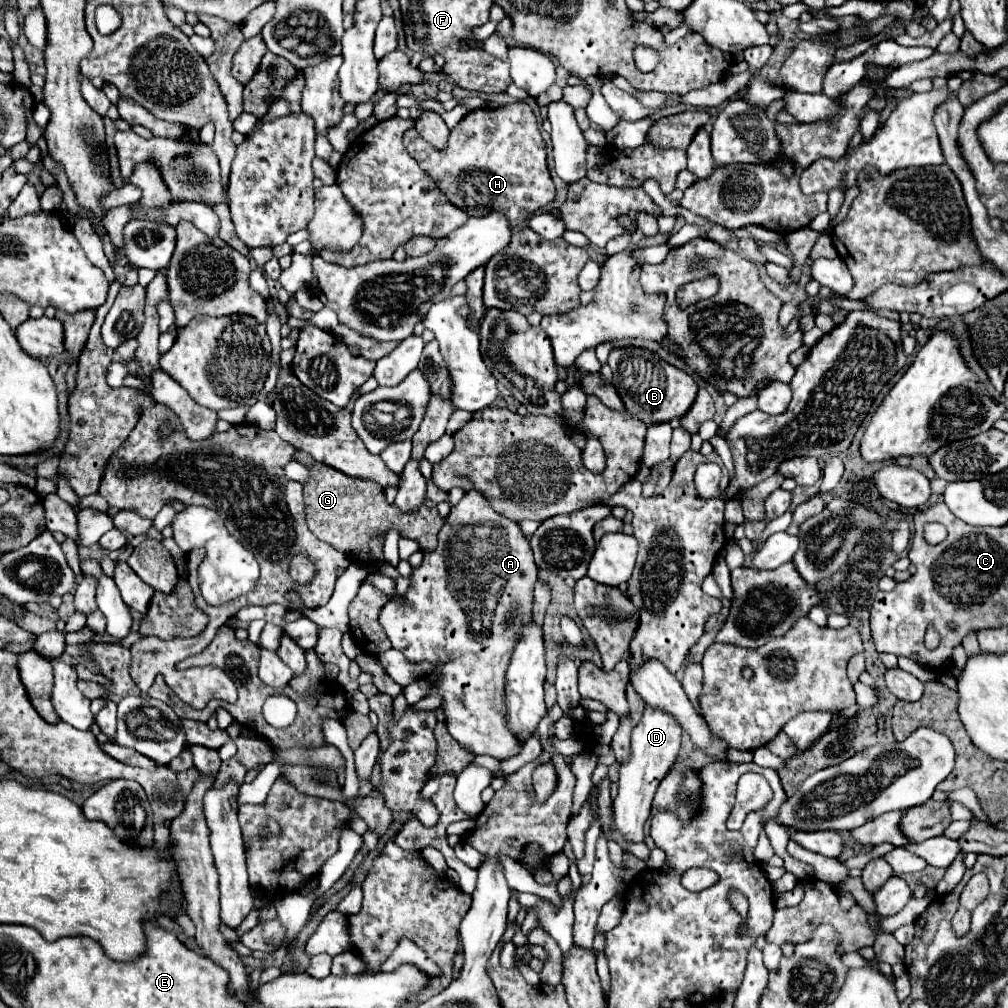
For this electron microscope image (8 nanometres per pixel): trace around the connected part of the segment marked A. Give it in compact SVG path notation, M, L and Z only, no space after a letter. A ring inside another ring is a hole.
M469 491L465 493L465 497L459 501L459 505L453 505L451 507L451 513L449 513L449 519L447 523L443 525L443 529L439 531L439 545L435 551L425 551L423 553L423 563L421 567L415 569L415 573L411 575L411 589L407 591L405 599L411 603L411 605L401 605L397 603L395 599L391 599L385 609L381 609L381 615L379 615L379 621L387 633L387 637L391 639L391 643L395 643L395 649L399 649L411 663L433 663L435 669L431 673L427 673L425 679L429 677L437 677L435 683L431 683L431 689L429 689L429 695L441 695L443 697L443 703L441 703L441 711L445 715L445 725L447 725L447 731L451 737L455 737L457 743L461 743L461 747L469 749L471 753L475 755L491 755L495 759L507 759L511 755L517 755L519 753L519 741L513 737L513 733L505 727L505 673L507 673L507 665L509 665L509 657L519 641L519 631L531 621L531 605L533 605L533 587L535 587L535 581L537 581L537 565L533 561L533 551L529 547L529 541L525 539L525 535L521 533L519 525L505 519L503 515L495 513L489 503L485 501L485 497L479 493L479 491ZM449 569L453 569L453 591L451 591L451 583L449 583Z

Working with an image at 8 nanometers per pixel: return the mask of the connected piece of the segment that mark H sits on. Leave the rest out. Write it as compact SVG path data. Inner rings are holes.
M515 101L499 109L481 107L471 113L467 113L449 135L449 145L445 149L433 149L429 141L425 141L415 127L407 129L403 135L403 143L411 157L419 163L419 167L429 173L437 187L449 197L449 201L473 217L485 217L485 213L493 213L497 209L499 213L505 213L511 229L523 227L535 211L549 205L555 199L555 185L547 169L547 151L545 141L541 137L537 117L533 115L531 107L525 101Z

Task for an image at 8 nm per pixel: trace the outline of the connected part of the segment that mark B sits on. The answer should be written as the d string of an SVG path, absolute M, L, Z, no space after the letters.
M641 347L611 349L607 363L613 371L613 385L617 387L627 407L627 413L631 417L645 421L647 425L681 417L695 401L699 389L697 381L687 371L673 367L671 363L663 361L659 355L651 353L649 349L641 349Z

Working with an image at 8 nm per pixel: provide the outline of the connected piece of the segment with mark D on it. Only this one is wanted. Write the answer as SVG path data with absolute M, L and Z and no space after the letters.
M645 705L643 717L639 725L633 729L631 737L631 759L619 769L619 795L613 801L615 811L615 827L627 843L643 843L645 841L645 821L651 815L653 795L657 791L659 781L671 769L679 747L681 747L681 725L671 713L663 709L653 709L653 705Z

